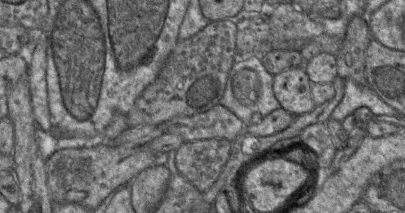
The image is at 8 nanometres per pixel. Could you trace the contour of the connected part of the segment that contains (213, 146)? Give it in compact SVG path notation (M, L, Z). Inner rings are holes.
M223 138L184 142L176 151L179 174L200 192L205 192L217 180L225 166L232 142Z

